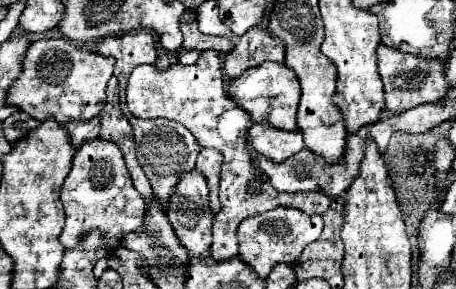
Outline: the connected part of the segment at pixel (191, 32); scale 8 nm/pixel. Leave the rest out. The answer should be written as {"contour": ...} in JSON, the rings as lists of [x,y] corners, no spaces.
{"contour":[[[197,21],[181,23],[181,31],[183,31],[183,37],[185,37],[185,41],[183,41],[185,49],[217,49],[217,51],[223,51],[223,53],[233,49],[233,43],[229,39],[203,35],[197,29]]]}

